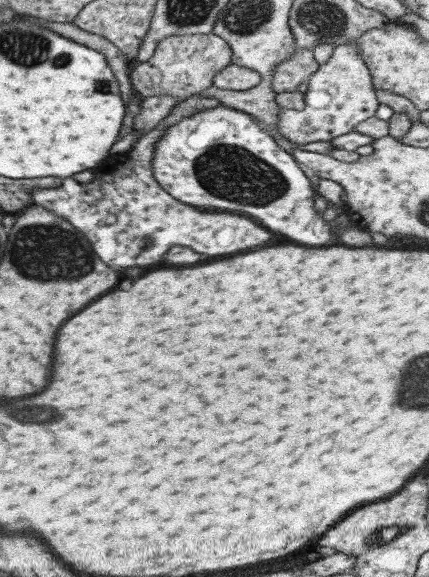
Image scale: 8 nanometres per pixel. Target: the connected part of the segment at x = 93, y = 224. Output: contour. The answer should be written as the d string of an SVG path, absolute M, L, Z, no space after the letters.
M192 95L182 100L176 108L163 117L158 124L137 139L126 153L108 157L102 161L102 181L100 175L94 173L92 181L80 187L80 183L72 179L64 179L58 189L38 189L32 195L32 201L52 215L68 221L76 231L80 231L88 243L92 245L98 259L106 265L114 263L116 267L142 267L156 263L162 253L172 245L190 247L200 255L234 255L240 251L250 251L260 247L272 239L272 235L254 225L250 219L232 215L230 212L197 209L184 204L160 188L160 184L152 175L152 151L166 127L178 123L180 119L190 117L208 107L216 107L219 103L212 97Z

